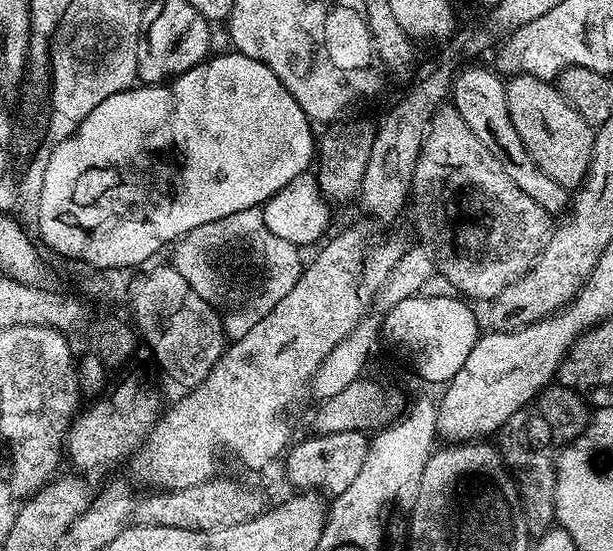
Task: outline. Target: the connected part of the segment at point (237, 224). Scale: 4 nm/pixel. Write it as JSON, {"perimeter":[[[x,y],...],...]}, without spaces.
{"perimeter":[[[261,208],[240,210],[236,214],[228,214],[228,218],[196,226],[196,230],[173,245],[173,252],[172,266],[180,278],[184,278],[184,282],[188,282],[188,286],[192,286],[192,290],[204,298],[204,302],[218,309],[222,317],[222,329],[231,341],[248,334],[248,330],[252,330],[252,326],[256,326],[256,322],[260,322],[260,318],[264,318],[264,314],[268,314],[268,310],[272,310],[272,306],[276,306],[276,302],[280,302],[280,298],[284,298],[284,294],[296,286],[304,267],[304,259],[298,253],[301,252],[299,245],[291,240],[276,238],[276,234],[264,226]]]}

